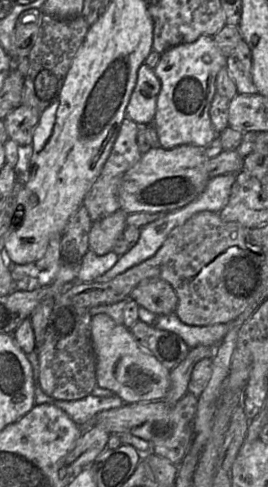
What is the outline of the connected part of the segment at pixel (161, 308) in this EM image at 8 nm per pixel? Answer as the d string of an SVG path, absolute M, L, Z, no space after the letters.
M151 278L139 283L129 295L139 307L157 315L175 313L178 297L172 286L163 279Z

